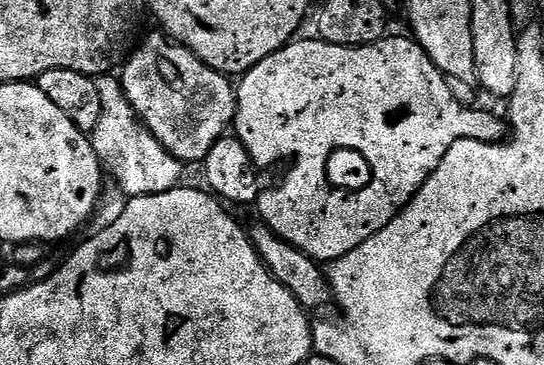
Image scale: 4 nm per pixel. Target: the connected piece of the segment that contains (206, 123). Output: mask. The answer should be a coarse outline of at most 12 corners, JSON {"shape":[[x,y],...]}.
{"shape":[[168,34],[120,67],[171,156],[204,163],[237,116],[234,83]]}

